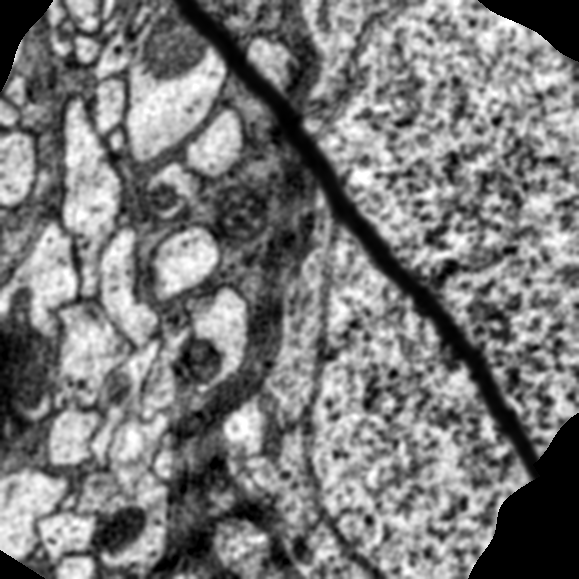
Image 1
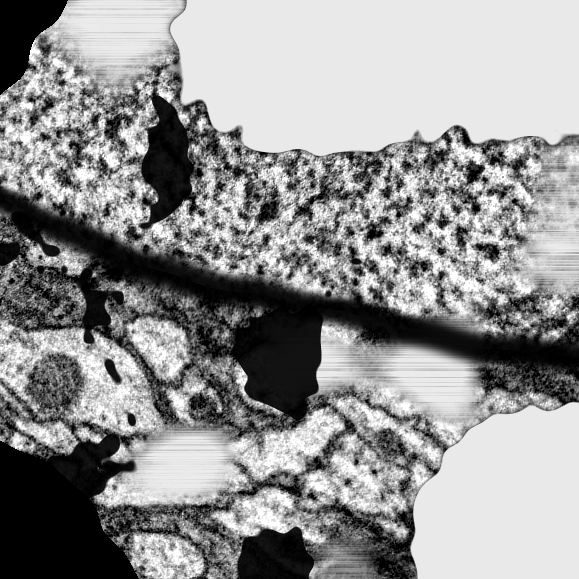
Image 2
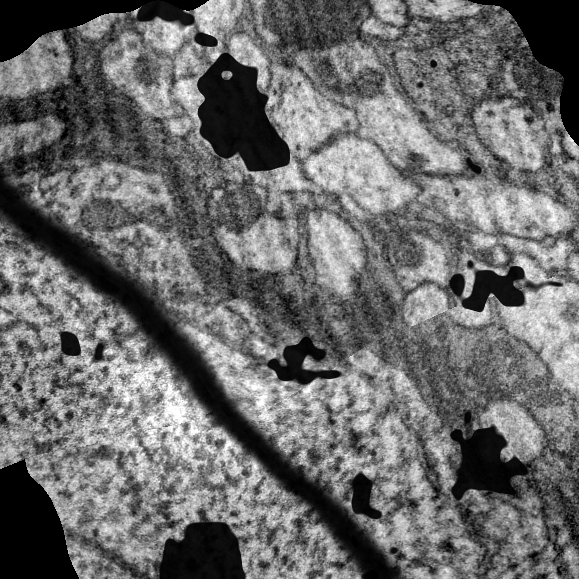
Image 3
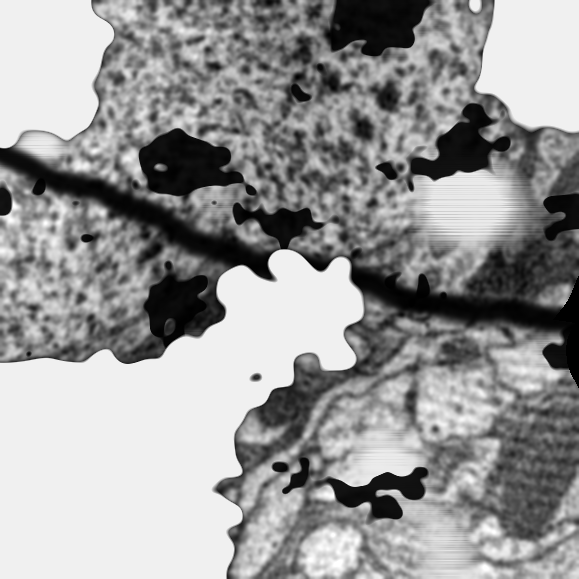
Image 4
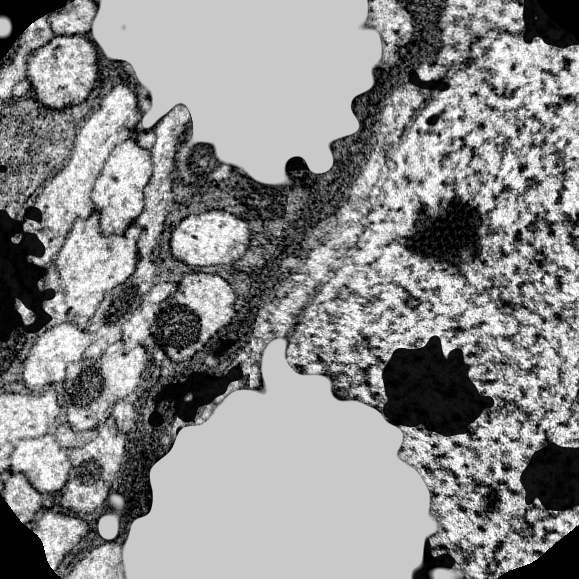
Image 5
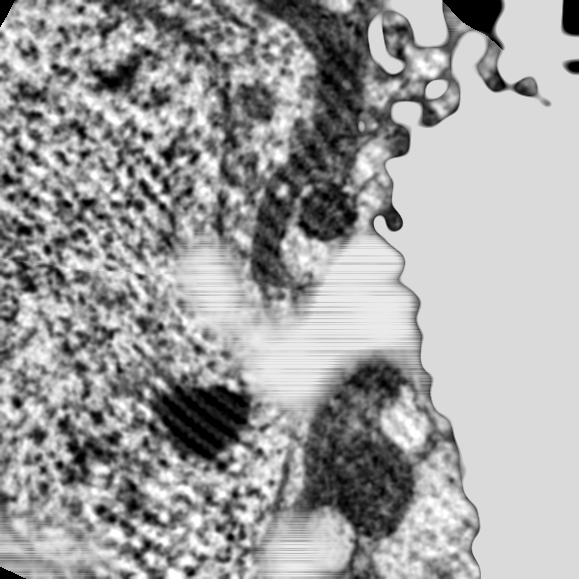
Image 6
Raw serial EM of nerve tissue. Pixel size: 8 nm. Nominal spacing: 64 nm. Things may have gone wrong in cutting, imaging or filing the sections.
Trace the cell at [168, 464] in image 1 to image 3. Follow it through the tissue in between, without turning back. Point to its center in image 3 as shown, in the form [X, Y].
[179, 126]

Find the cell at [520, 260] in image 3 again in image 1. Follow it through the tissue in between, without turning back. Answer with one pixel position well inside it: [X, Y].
[108, 103]

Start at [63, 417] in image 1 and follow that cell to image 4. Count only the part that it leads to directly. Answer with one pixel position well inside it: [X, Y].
[527, 369]

